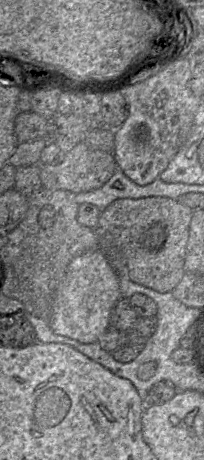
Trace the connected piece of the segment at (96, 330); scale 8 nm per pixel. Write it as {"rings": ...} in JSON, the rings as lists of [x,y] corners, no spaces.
{"rings":[[[100,249],[75,257],[58,285],[49,326],[54,333],[83,344],[96,343],[110,326],[111,310],[120,299],[119,276]]]}

